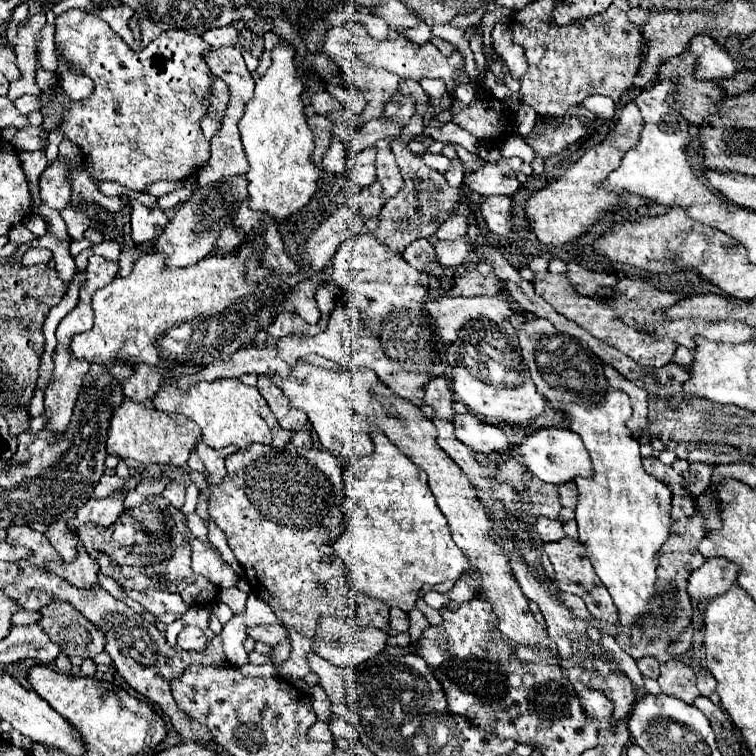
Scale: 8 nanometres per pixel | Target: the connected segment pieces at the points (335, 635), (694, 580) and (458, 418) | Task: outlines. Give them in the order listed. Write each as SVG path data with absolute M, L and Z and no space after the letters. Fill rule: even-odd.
M323 617L319 625L319 641L313 643L315 653L341 667L363 665L387 647L387 633L379 629L351 627L335 617Z
M723 557L707 559L699 569L695 569L689 577L689 597L697 603L705 599L719 597L729 591L729 587L737 581L737 567Z
M455 415L455 435L467 447L479 453L505 453L511 449L505 431L497 425L479 421L475 415Z

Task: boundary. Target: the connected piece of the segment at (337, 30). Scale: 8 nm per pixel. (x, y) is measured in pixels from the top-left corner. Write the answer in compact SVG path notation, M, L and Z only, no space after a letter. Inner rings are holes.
M341 25L341 27L331 27L325 35L325 45L323 45L323 53L327 57L331 57L333 61L347 61L347 63L367 63L371 67L383 67L395 75L399 75L399 79L413 79L413 81L421 81L423 77L435 77L435 79L443 79L449 91L455 91L457 85L461 83L471 83L469 75L463 71L461 77L455 77L457 69L465 69L463 67L463 57L459 51L453 51L449 57L445 57L433 43L425 43L425 45L415 45L413 41L409 41L403 31L399 31L395 41L379 41L373 39L361 25Z

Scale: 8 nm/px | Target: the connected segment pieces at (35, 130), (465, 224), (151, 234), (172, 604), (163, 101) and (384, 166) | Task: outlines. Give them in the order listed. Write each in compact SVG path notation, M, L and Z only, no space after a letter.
M27 127L27 129L19 129L17 137L15 137L15 147L17 149L27 149L27 151L35 151L35 149L43 149L45 147L45 127Z
M451 213L451 217L439 227L435 237L443 241L454 241L465 236L469 229L469 215Z
M127 197L131 205L131 239L137 245L151 245L159 233L163 233L163 227L167 225L167 215L159 209L145 207L137 199Z
M149 589L149 591L125 591L127 597L135 599L141 603L147 611L151 613L185 613L189 609L187 603L183 603L181 595L177 593L167 593L159 589Z
M71 9L63 15L57 17L57 23L55 23L55 43L57 43L57 49L63 51L67 63L75 63L83 69L83 73L95 83L95 89L89 97L81 99L81 101L69 101L65 97L65 103L63 103L63 123L61 123L61 129L65 131L65 137L73 143L77 143L83 151L83 155L87 157L87 165L89 165L89 171L91 175L97 179L97 181L117 181L121 183L123 187L131 189L131 191L145 191L149 185L157 183L157 181L183 181L187 177L195 177L199 173L199 169L209 161L211 157L211 147L209 147L209 141L203 137L203 131L201 131L201 119L205 115L205 105L207 105L207 97L211 97L211 69L205 61L205 55L211 51L211 45L207 45L201 37L197 35L191 35L191 33L185 33L185 31L163 31L163 35L159 35L155 41L151 41L143 51L133 51L131 47L127 47L127 43L105 23L101 21L95 13L87 13L87 11L81 11L81 9Z
M385 137L385 139L375 143L375 147L377 147L377 179L381 181L381 185L385 189L383 191L385 197L393 197L403 185L401 171L397 167L395 155L391 153L391 141L393 139L395 137Z

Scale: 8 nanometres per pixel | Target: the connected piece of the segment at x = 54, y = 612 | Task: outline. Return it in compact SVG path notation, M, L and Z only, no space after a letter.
M51 603L41 613L43 619L39 625L61 647L63 655L79 655L85 659L103 651L105 635L69 603Z

